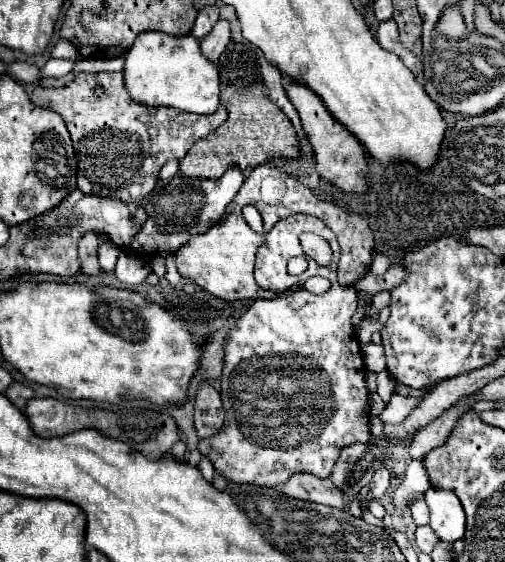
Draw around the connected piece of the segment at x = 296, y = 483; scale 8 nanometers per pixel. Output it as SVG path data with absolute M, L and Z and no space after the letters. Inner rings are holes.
M296 473L292 475L284 487L282 493L294 499L302 501L312 501L312 503L322 503L330 507L344 509L344 495L340 489L334 489L334 483L330 479L318 479L310 473Z

